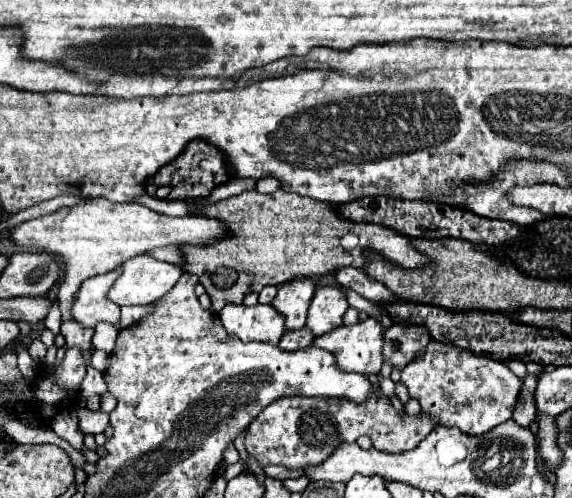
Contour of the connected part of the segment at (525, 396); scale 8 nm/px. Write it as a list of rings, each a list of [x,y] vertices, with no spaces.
[[[528,374],[514,410],[512,420],[516,420],[520,426],[530,426],[536,418],[536,406],[534,406],[534,390],[538,384],[538,374]]]

